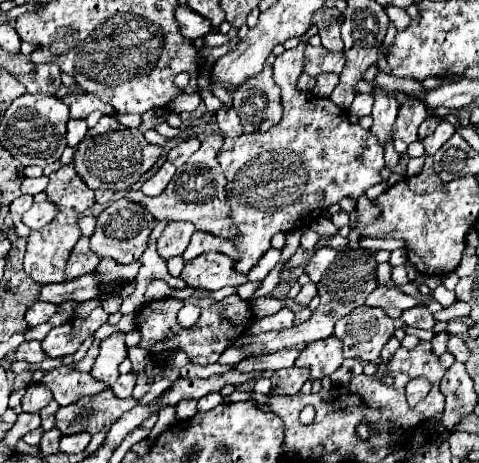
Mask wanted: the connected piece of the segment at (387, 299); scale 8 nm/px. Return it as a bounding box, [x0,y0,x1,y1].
[367,285,421,311]

